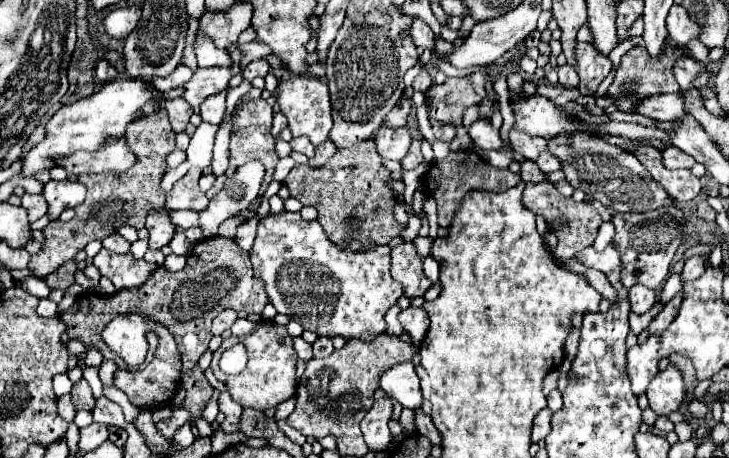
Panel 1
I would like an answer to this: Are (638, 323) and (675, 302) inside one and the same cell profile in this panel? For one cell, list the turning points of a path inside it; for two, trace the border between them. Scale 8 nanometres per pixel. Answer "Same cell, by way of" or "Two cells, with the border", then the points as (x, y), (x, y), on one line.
Two cells, with the border (648, 329), (649, 324), (657, 317), (657, 314), (659, 314), (664, 305)

